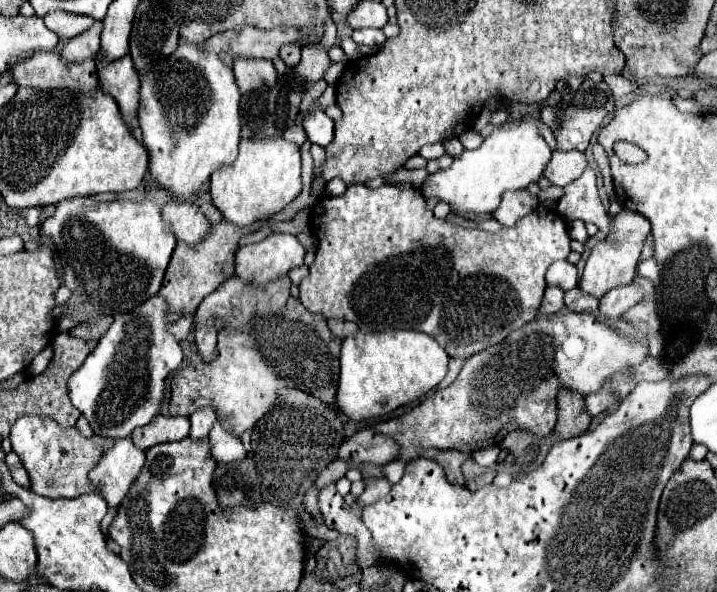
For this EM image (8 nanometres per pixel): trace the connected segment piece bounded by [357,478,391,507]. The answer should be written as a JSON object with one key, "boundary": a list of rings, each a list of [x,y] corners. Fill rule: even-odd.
{"boundary":[[[369,478],[363,494],[358,498],[357,502],[360,506],[366,507],[373,504],[373,500],[387,496],[387,492],[391,490],[391,484],[385,478]]]}

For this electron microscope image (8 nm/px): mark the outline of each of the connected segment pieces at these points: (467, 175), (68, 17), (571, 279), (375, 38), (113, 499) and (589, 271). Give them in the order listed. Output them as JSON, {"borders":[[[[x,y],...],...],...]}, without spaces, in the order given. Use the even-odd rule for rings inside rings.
{"borders":[[[[523,118],[519,126],[495,130],[479,148],[465,150],[453,160],[451,168],[429,174],[421,186],[421,192],[427,198],[439,198],[449,204],[451,212],[459,216],[495,212],[505,192],[525,190],[531,182],[537,182],[549,160],[551,148],[539,134],[535,120]]],[[[61,10],[49,12],[43,20],[45,20],[45,26],[49,30],[53,30],[61,36],[61,40],[69,40],[69,38],[75,38],[75,36],[83,34],[95,22],[95,20],[91,20],[91,16],[81,16],[81,14],[61,12]]],[[[559,260],[551,264],[547,270],[547,284],[559,286],[563,290],[575,288],[577,286],[577,266],[567,260]]],[[[363,28],[363,30],[353,32],[353,40],[365,46],[381,46],[385,42],[385,34],[375,28]]],[[[123,438],[101,456],[99,464],[89,472],[89,480],[97,488],[97,494],[103,496],[109,506],[117,508],[137,480],[143,464],[145,452],[135,448],[131,438]]],[[[623,210],[621,214],[617,214],[615,222],[613,222],[611,236],[593,246],[593,250],[591,250],[587,262],[585,262],[585,270],[583,270],[583,276],[581,276],[581,282],[579,282],[579,290],[587,296],[601,298],[611,288],[627,286],[635,278],[641,246],[643,246],[643,240],[649,232],[651,232],[651,224],[645,216],[631,212],[631,210]]]]}

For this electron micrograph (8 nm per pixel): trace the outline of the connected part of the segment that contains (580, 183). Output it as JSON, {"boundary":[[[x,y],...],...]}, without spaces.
{"boundary":[[[587,166],[577,180],[563,188],[563,196],[559,198],[557,210],[563,220],[571,222],[579,218],[583,222],[593,222],[605,236],[609,236],[613,216],[603,208],[595,180],[595,172],[591,170],[591,166]]]}

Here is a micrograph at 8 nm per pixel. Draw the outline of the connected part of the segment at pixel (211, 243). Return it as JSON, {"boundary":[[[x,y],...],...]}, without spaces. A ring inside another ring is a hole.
{"boundary":[[[221,220],[219,224],[211,226],[211,232],[207,234],[207,238],[203,242],[199,242],[195,246],[177,242],[173,256],[171,256],[171,264],[167,266],[167,272],[165,272],[163,286],[159,290],[159,296],[163,296],[163,300],[167,300],[169,312],[175,312],[179,316],[191,316],[207,294],[211,294],[225,280],[229,280],[235,274],[233,258],[235,258],[235,250],[239,246],[241,236],[255,232],[259,226],[261,226],[261,222],[253,224],[251,228],[239,228],[231,222]]]}

